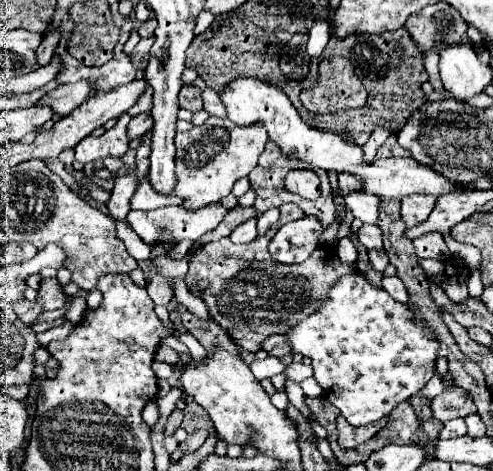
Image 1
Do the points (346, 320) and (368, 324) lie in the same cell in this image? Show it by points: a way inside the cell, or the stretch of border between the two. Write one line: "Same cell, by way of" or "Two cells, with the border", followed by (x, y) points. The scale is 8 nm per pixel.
Same cell, by way of (357, 323)

